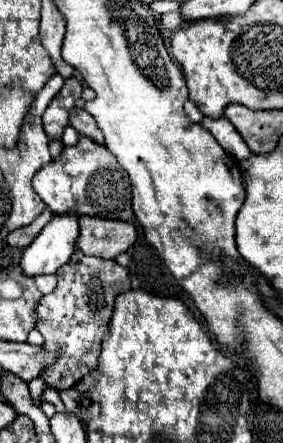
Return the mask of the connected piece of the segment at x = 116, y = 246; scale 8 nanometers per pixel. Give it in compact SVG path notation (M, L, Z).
M80 216L78 224L80 234L74 248L88 256L116 258L118 254L126 252L136 240L136 226L132 222Z

